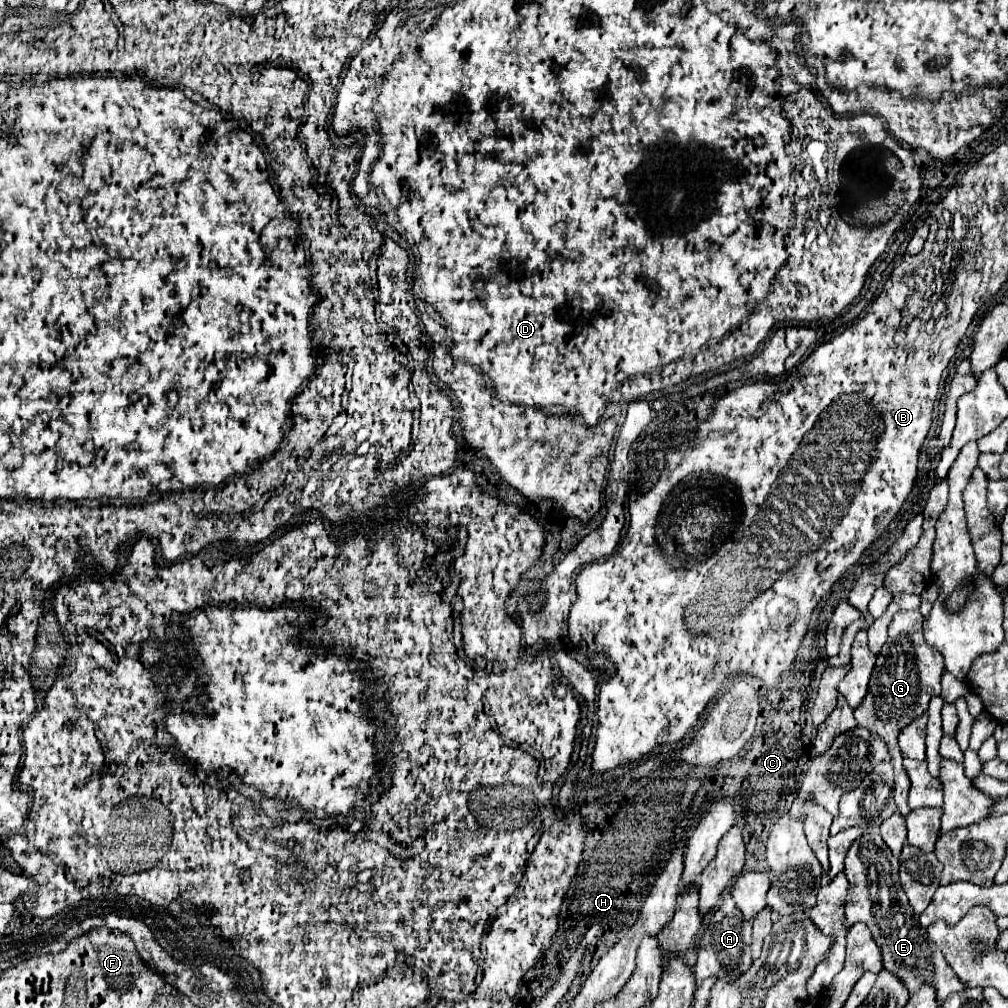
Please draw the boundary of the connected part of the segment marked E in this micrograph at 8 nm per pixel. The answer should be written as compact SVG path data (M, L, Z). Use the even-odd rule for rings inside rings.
M866 833L856 839L846 855L846 877L850 881L848 901L846 901L846 925L854 925L858 921L866 923L872 931L874 941L882 949L884 969L898 975L908 991L916 991L922 985L934 985L938 991L938 1001L944 1001L950 993L966 989L966 985L954 975L950 965L946 963L940 949L928 939L926 929L918 923L918 915L910 907L906 893L900 887L898 879L900 863L886 847L878 833ZM876 903L876 915L874 915ZM876 919L876 925L874 925Z

